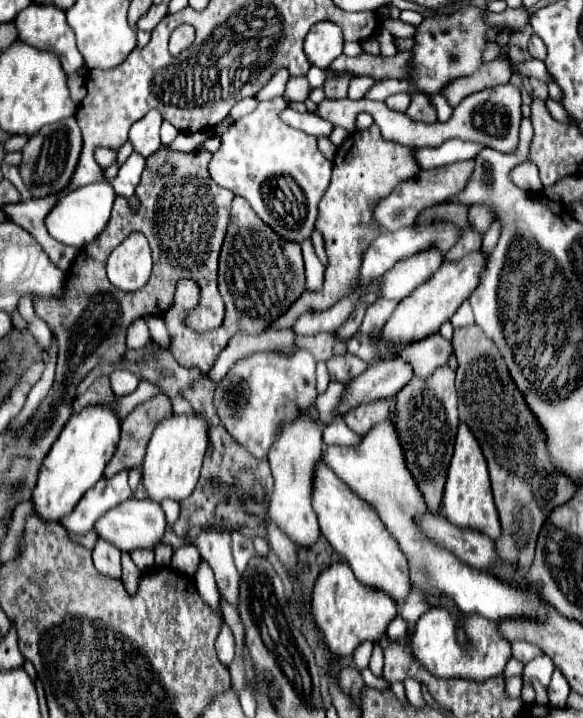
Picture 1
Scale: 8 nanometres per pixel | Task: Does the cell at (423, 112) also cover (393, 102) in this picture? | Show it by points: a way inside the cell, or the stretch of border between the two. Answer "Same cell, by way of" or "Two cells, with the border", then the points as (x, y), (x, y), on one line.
Two cells, with the border (405, 113), (411, 101), (410, 93)

